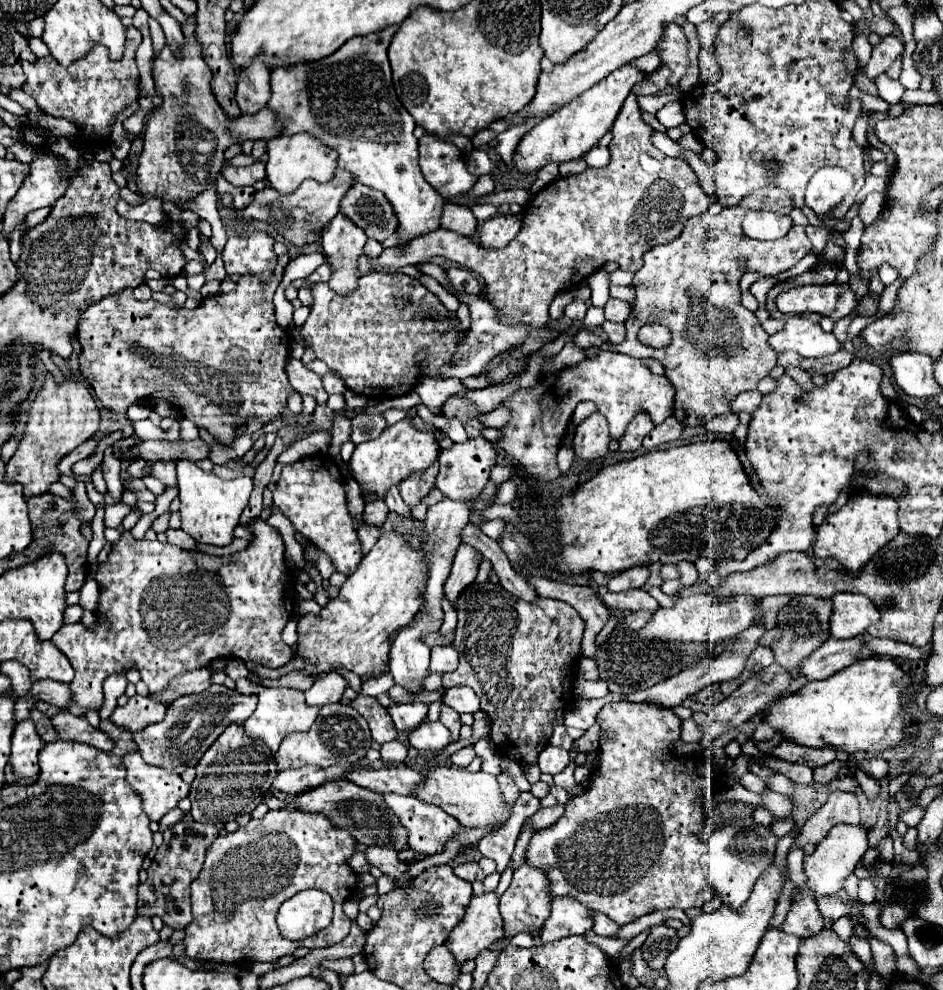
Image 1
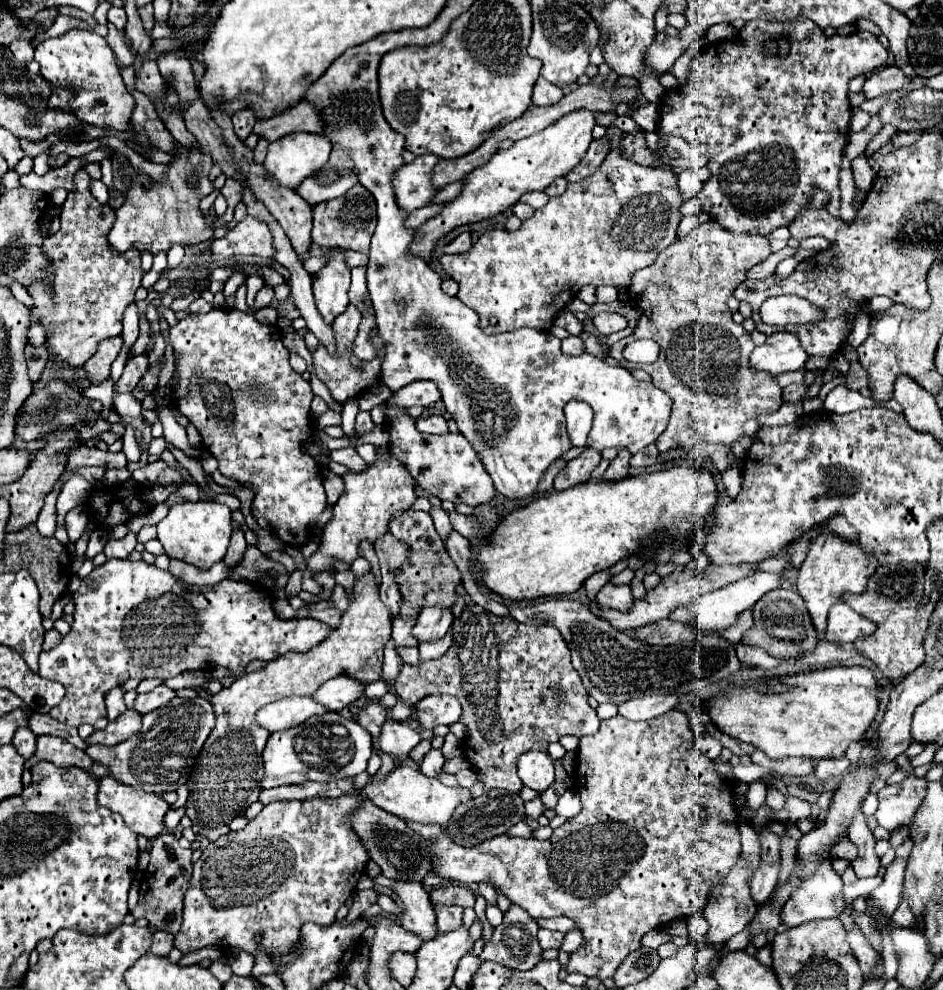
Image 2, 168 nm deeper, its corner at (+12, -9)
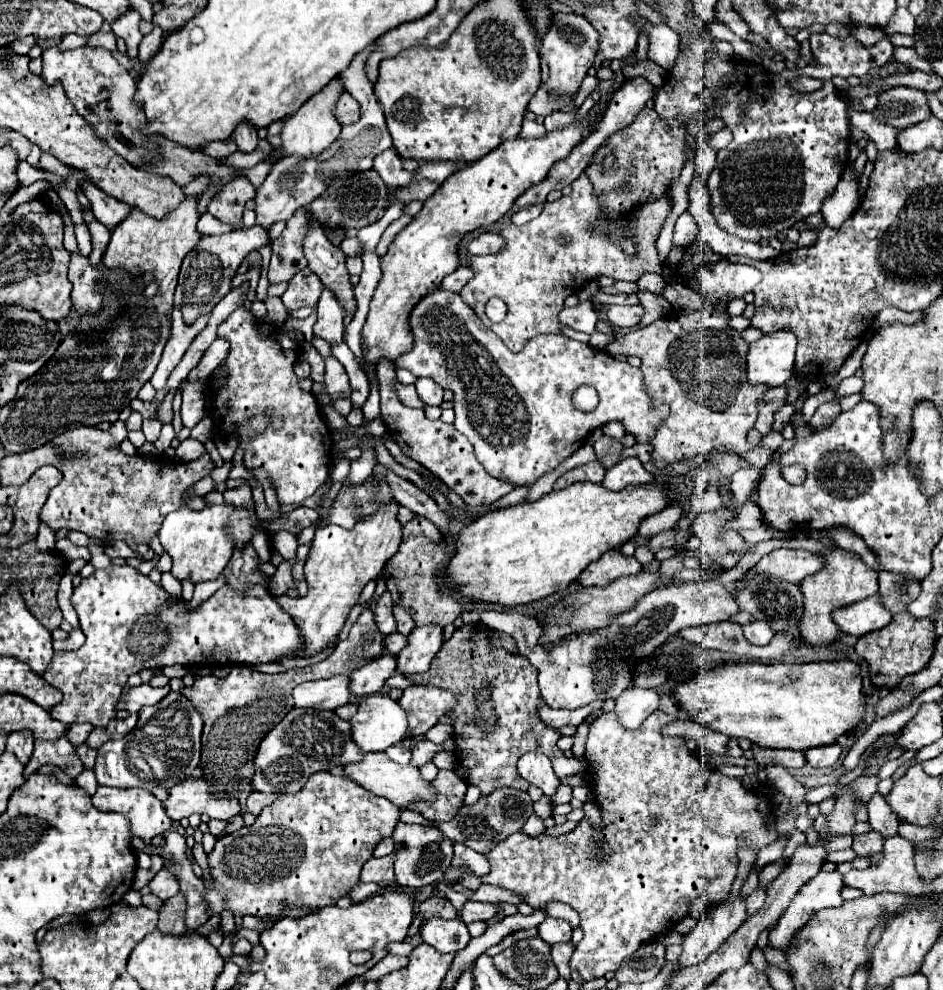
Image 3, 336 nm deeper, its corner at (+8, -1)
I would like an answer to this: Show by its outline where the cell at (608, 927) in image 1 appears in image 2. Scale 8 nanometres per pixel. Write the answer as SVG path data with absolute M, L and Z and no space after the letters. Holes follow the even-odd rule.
M567 917L537 919L537 923L539 923L539 927L545 927L545 929L557 929L557 931L563 931L563 933L567 933L567 931L571 931L571 929L579 929L579 927L575 925L575 921L571 921L571 919L567 919Z

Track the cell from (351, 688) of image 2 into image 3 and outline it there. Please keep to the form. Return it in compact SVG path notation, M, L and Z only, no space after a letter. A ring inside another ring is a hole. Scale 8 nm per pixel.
M383 653L375 657L371 663L351 673L349 689L355 697L379 693L383 689L383 683L395 673L395 669L397 669L397 655Z

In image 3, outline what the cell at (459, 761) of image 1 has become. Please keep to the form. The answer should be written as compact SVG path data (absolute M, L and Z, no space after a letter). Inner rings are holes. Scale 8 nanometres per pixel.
M441 751L433 757L433 765L437 769L455 769L455 755L449 751Z

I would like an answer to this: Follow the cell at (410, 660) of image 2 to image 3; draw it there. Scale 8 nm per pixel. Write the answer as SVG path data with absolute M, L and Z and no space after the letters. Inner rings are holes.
M393 633L393 635L389 635L389 637L385 637L383 639L385 643L385 649L389 651L389 653L393 653L393 655L397 655L405 645L407 645L407 637L403 637L403 635L399 635L399 633Z

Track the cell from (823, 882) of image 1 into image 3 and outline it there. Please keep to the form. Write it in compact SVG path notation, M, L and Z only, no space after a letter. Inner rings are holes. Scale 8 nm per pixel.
M821 871L815 879L807 881L807 885L803 885L803 889L799 889L799 893L793 897L791 905L785 909L777 925L769 931L769 947L789 951L791 941L795 939L799 929L807 925L807 919L813 917L815 911L839 907L843 903L841 887L843 879L837 871L833 873Z

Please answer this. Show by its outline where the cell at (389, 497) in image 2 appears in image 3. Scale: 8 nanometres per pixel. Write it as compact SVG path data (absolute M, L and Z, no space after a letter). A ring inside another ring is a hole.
M389 503L387 511L381 509L371 517L359 521L351 531L343 527L319 527L313 539L311 553L305 563L307 595L305 597L275 597L277 605L295 619L299 635L303 637L303 649L299 657L313 657L323 651L327 645L339 641L339 633L349 617L351 607L359 601L363 587L377 579L385 563L399 549L401 541L401 523L397 521L399 503Z

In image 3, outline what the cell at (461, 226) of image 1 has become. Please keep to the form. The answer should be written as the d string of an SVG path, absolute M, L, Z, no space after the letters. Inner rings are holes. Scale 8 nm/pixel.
M483 233L479 235L475 241L471 241L467 245L471 255L487 255L487 253L497 253L499 249L503 249L503 237L499 237L497 233Z

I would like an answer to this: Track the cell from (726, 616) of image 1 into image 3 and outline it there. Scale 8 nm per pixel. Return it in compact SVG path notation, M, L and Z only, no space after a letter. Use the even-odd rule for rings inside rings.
M775 549L749 571L749 577L767 573L789 583L801 583L807 575L813 575L819 569L825 569L825 559L819 553L811 553L805 549Z

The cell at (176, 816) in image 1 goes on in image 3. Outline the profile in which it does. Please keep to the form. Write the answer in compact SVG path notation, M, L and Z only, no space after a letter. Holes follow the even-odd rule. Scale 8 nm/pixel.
M187 777L185 781L171 787L169 797L163 801L163 807L173 821L181 821L193 813L227 821L241 811L235 797L215 797L209 791L209 783L195 777Z

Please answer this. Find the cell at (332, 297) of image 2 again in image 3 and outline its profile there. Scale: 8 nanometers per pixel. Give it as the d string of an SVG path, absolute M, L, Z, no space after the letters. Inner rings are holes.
M325 289L317 303L317 321L313 325L313 335L333 345L343 341L343 329L343 307L335 299L335 295Z

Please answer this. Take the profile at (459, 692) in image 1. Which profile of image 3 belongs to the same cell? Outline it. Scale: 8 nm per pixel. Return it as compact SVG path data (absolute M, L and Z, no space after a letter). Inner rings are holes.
M415 685L405 689L397 703L407 713L409 729L405 739L411 739L411 737L425 735L433 725L437 725L437 721L455 707L455 697L439 687Z

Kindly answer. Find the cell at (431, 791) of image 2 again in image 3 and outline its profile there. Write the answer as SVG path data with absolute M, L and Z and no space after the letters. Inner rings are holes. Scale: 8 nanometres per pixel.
M385 751L365 753L363 755L363 761L357 761L353 765L345 765L343 769L345 769L345 775L351 781L355 781L363 789L367 789L367 791L371 791L371 793L375 793L379 797L389 799L391 803L395 803L401 809L405 809L413 801L435 801L433 785L421 779L419 769L415 765L411 765L411 763L409 765L399 765L399 763L391 761Z

